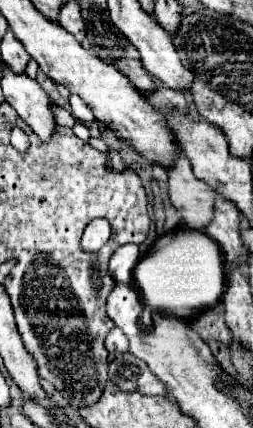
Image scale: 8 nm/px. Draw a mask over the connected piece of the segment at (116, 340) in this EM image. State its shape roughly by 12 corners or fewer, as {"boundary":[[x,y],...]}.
{"boundary":[[120,328],[108,332],[104,346],[110,354],[128,350],[128,340]]}

